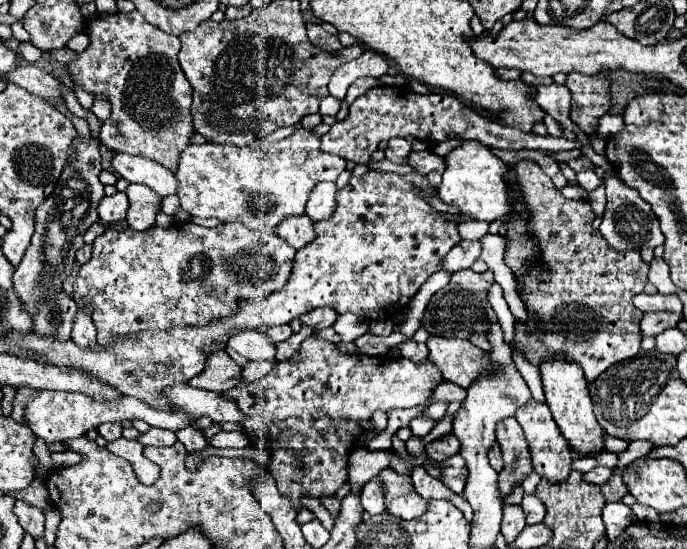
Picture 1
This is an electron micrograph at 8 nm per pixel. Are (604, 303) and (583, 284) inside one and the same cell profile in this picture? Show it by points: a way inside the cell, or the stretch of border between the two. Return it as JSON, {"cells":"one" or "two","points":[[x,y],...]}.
{"cells":"one","points":[[583,301]]}

